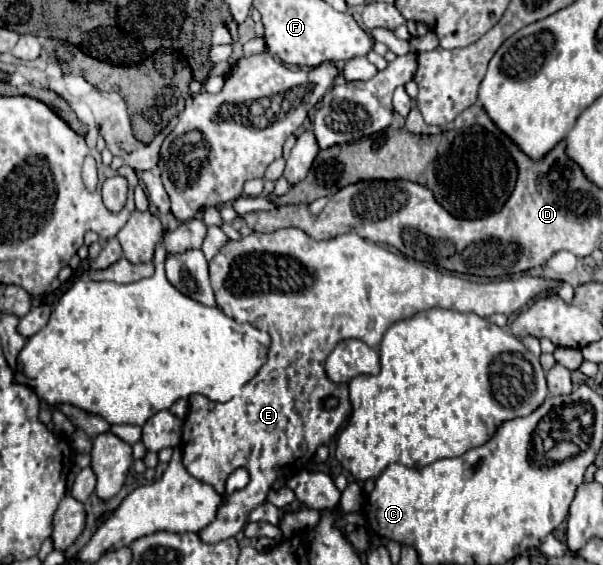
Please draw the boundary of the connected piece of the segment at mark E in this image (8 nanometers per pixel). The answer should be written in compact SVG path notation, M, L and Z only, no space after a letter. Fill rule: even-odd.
M284 228L284 230L272 232L272 234L254 232L254 234L250 234L250 236L242 238L242 240L238 240L238 242L230 240L230 242L228 242L228 244L210 260L210 280L212 280L212 288L214 288L214 296L216 296L218 308L220 308L224 314L232 316L234 320L250 322L252 326L256 326L256 328L260 328L260 330L266 330L266 332L270 334L270 338L272 338L272 344L270 344L270 350L268 350L268 362L266 362L266 364L260 368L260 372L242 388L240 398L234 398L234 402L230 400L230 402L224 402L224 404L216 404L216 402L210 402L208 398L204 398L204 396L190 396L190 398L188 398L188 400L190 400L190 412L188 412L188 418L184 420L184 426L182 426L182 442L180 442L182 452L184 452L184 466L186 466L186 470L188 470L194 478L198 478L200 482L206 482L206 484L214 486L218 492L224 492L226 480L228 480L228 476L230 476L236 468L246 468L246 470L250 472L250 484L248 484L244 490L232 492L232 494L228 496L228 502L220 508L216 520L214 520L208 528L202 528L202 530L200 530L200 538L202 538L204 542L220 542L220 540L226 540L226 538L230 538L230 536L236 536L236 534L246 526L246 522L248 522L248 520L246 520L246 514L266 500L268 488L272 488L272 484L276 482L276 478L280 478L280 476L290 478L290 476L294 476L296 472L302 472L302 470L308 466L308 462L312 460L316 448L318 448L320 444L328 444L328 442L332 440L332 436L340 430L340 426L348 420L348 416L350 416L350 412L352 412L350 400L348 400L348 386L346 386L346 396L340 396L340 390L342 390L342 388L340 388L338 384L330 382L330 380L326 378L326 372L324 372L324 360L326 360L328 354L336 348L338 342L350 340L350 338L358 338L358 340L366 342L368 346L376 348L376 346L380 344L384 332L386 332L394 322L404 320L404 318L410 318L410 316L414 316L414 314L420 312L420 310L438 308L438 306L440 306L440 308L448 308L448 310L456 310L456 312L474 312L474 314L478 314L478 316L482 316L482 318L490 318L492 314L506 314L506 316L510 316L510 314L522 310L522 308L524 308L530 300L534 300L536 296L550 294L550 292L554 292L554 290L562 284L560 280L546 280L546 278L542 278L542 276L528 276L528 274L524 274L524 276L520 276L520 278L516 278L516 280L468 282L468 280L458 278L458 276L452 274L452 272L442 272L442 270L438 270L438 268L424 266L424 264L418 262L418 260L406 258L406 256L402 256L402 254L394 254L394 252L390 252L388 248L382 248L382 246L378 246L378 244L374 244L374 242L370 242L370 240L364 240L364 238L360 238L358 234L352 234L352 232L342 234L342 236L336 236L336 238L330 238L330 240L320 240L320 242L318 242L318 240L312 240L306 232L300 232L298 228ZM326 398L338 398L338 406L326 410L326 406L324 406L324 400L326 400Z

